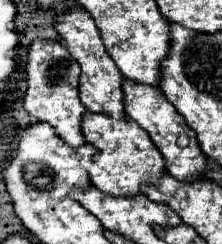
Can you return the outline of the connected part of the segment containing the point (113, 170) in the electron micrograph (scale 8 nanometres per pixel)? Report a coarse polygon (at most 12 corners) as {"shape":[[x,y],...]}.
{"shape":[[85,111],[79,153],[91,183],[137,195],[165,161],[129,117]]}

